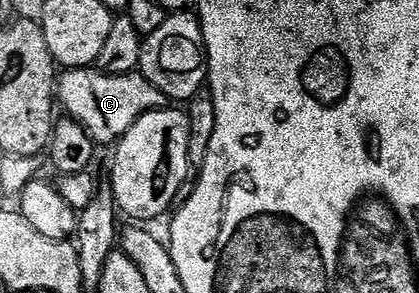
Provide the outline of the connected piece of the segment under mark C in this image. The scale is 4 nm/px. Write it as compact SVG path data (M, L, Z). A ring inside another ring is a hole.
M75 68L66 71L59 80L59 104L66 108L66 112L70 119L79 122L91 139L94 145L109 144L116 145L118 139L127 134L127 130L131 126L135 126L135 122L143 114L153 112L157 108L164 108L167 104L167 97L154 86L146 76L137 72L128 72L122 76L112 76L106 72L98 72L89 68Z

